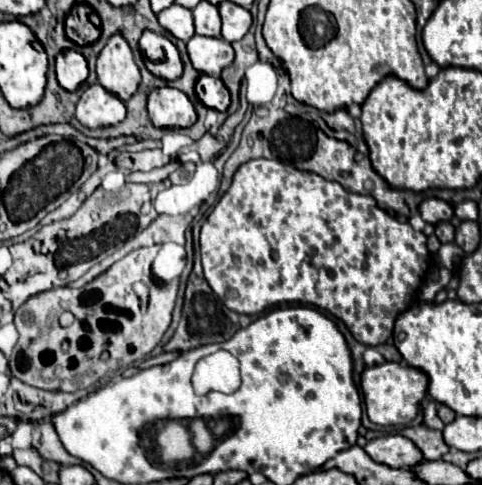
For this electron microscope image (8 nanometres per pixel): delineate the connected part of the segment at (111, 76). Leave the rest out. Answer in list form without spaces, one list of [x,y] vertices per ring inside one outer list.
[[[121,33],[109,37],[105,47],[97,57],[97,77],[99,83],[115,93],[121,101],[127,101],[139,87],[141,73],[133,61],[129,43]]]

